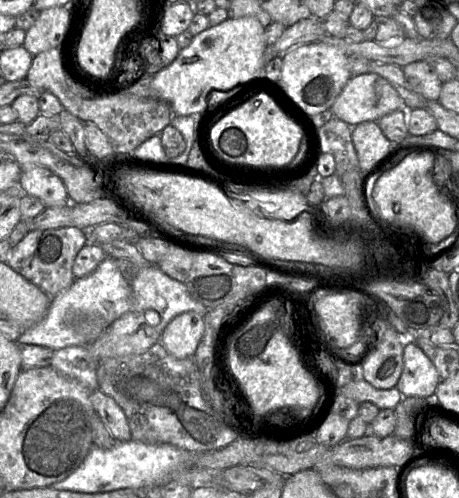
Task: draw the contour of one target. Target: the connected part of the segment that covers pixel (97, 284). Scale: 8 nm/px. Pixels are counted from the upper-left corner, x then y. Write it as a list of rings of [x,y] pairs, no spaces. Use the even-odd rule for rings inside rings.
[[[106,257],[90,274],[77,278],[66,290],[52,297],[45,317],[26,328],[17,339],[19,345],[38,345],[52,350],[69,346],[87,346],[98,339],[118,318],[128,312],[154,310],[159,313],[157,330],[163,330],[176,316],[196,312],[205,316],[208,308],[193,299],[185,283],[172,279],[157,265],[140,268],[132,282],[126,281],[116,261]]]

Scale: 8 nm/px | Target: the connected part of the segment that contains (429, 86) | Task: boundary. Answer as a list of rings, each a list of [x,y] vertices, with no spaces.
[[[415,61],[402,69],[407,82],[416,93],[427,101],[438,101],[443,83],[427,61]]]

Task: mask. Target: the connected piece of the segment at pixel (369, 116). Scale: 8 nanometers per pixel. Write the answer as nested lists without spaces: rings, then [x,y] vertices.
[[[376,73],[352,76],[332,107],[333,117],[354,127],[404,108],[396,89]]]

